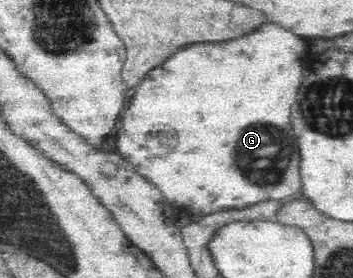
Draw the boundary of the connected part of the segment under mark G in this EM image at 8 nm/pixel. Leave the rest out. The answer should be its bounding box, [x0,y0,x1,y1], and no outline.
[117,21,309,218]

